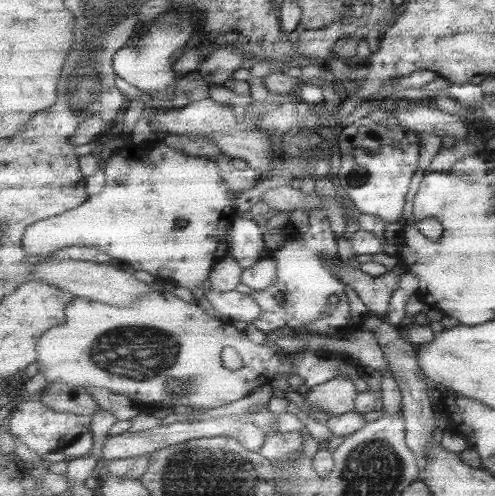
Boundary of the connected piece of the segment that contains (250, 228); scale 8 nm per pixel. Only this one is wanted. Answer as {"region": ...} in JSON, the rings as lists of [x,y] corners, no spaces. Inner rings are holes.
{"region":[[[249,216],[235,218],[227,232],[227,242],[225,242],[225,252],[241,262],[245,270],[257,266],[265,256],[267,256],[267,240],[265,240],[263,228]]]}

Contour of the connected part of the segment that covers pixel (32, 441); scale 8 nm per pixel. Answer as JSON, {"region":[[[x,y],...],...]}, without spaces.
{"region":[[[19,400],[19,404],[11,410],[9,420],[7,420],[7,432],[11,432],[13,436],[17,436],[19,440],[23,440],[25,446],[29,446],[33,452],[37,452],[41,458],[45,454],[57,454],[63,452],[67,446],[71,446],[75,440],[79,440],[79,436],[89,434],[93,428],[93,416],[79,416],[79,414],[69,414],[69,412],[57,412],[53,408],[49,408],[45,402],[37,402],[37,400],[29,400],[23,402]]]}

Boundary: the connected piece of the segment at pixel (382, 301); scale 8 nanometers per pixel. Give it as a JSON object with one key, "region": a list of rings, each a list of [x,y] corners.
{"region":[[[341,260],[331,262],[329,268],[335,270],[335,274],[339,274],[339,278],[345,282],[345,286],[349,286],[349,288],[353,288],[353,292],[357,292],[359,300],[369,308],[371,316],[379,316],[383,320],[387,320],[393,294],[399,290],[399,282],[401,282],[403,274],[409,274],[409,268],[403,266],[401,262],[385,276],[371,276],[371,274],[363,272],[359,266],[353,268]]]}

